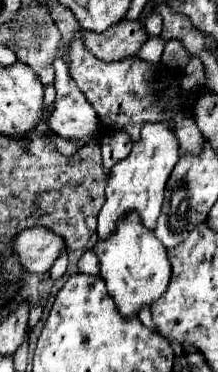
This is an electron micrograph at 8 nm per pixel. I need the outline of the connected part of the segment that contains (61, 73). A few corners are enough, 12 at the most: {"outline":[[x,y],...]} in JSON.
{"outline":[[62,57],[54,61],[56,101],[46,123],[86,145],[100,131]]}

